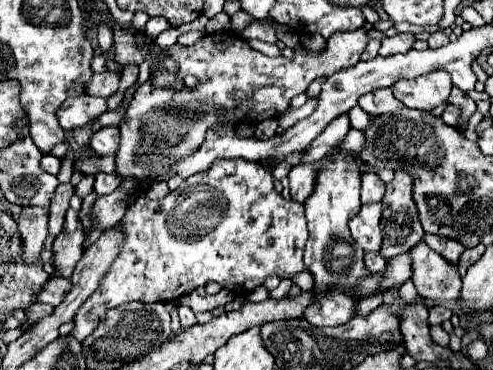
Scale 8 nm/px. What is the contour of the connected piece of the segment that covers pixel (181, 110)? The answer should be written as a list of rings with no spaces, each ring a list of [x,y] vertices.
[[[359,28],[355,32],[333,34],[327,40],[327,48],[323,54],[295,52],[293,58],[285,58],[285,56],[269,58],[269,56],[253,50],[245,38],[241,38],[233,32],[205,34],[193,46],[175,44],[171,48],[165,48],[157,60],[157,68],[163,66],[163,58],[175,58],[175,62],[179,66],[179,76],[195,76],[199,82],[197,82],[197,86],[183,86],[183,90],[155,90],[155,86],[151,86],[151,82],[145,80],[137,88],[133,100],[127,106],[125,118],[119,124],[121,146],[115,156],[115,162],[117,162],[115,172],[121,174],[121,180],[123,178],[141,178],[143,182],[141,182],[139,192],[143,192],[147,178],[159,178],[159,174],[167,174],[167,166],[171,166],[171,162],[175,162],[175,158],[185,158],[187,154],[191,154],[191,150],[195,150],[195,146],[201,146],[209,126],[217,126],[219,122],[237,124],[239,120],[257,122],[257,120],[281,116],[289,108],[291,98],[301,94],[303,90],[307,90],[307,86],[315,78],[329,76],[345,66],[355,66],[355,62],[359,62],[361,52],[365,50],[365,46],[367,46],[367,32],[363,28]]]

